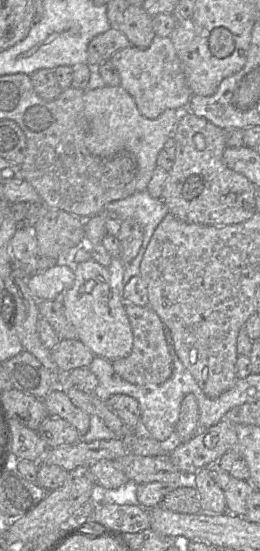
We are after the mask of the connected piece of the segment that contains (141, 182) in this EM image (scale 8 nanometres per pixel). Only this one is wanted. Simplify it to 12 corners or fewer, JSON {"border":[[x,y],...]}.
{"border":[[120,85],[85,90],[85,144],[137,163],[144,191],[181,110],[154,120]]}

